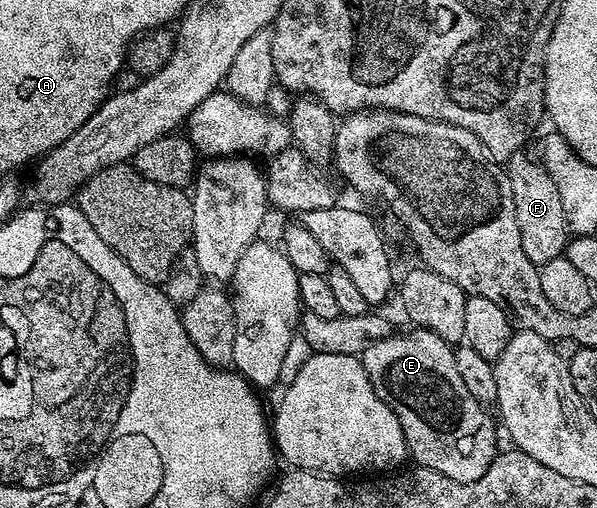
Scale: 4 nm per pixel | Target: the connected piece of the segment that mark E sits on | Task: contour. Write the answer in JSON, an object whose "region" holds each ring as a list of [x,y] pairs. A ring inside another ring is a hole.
{"region":[[[420,328],[410,329],[410,334],[402,338],[390,336],[372,342],[366,346],[359,356],[379,400],[399,416],[399,424],[403,428],[405,437],[405,449],[410,459],[419,466],[426,466],[443,476],[447,476],[456,482],[474,482],[487,472],[487,468],[497,457],[498,423],[494,415],[488,414],[486,407],[463,384],[463,376],[459,376],[459,367],[455,365],[454,347],[443,341],[435,332]]]}

